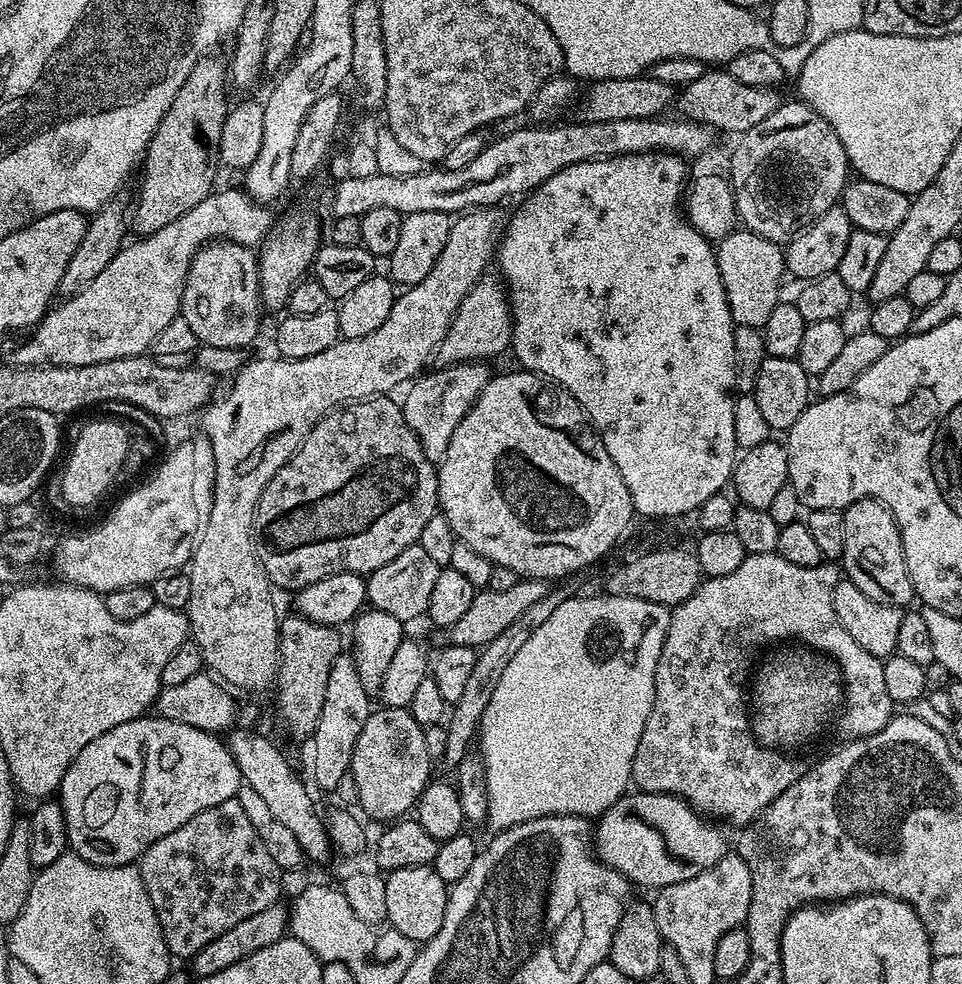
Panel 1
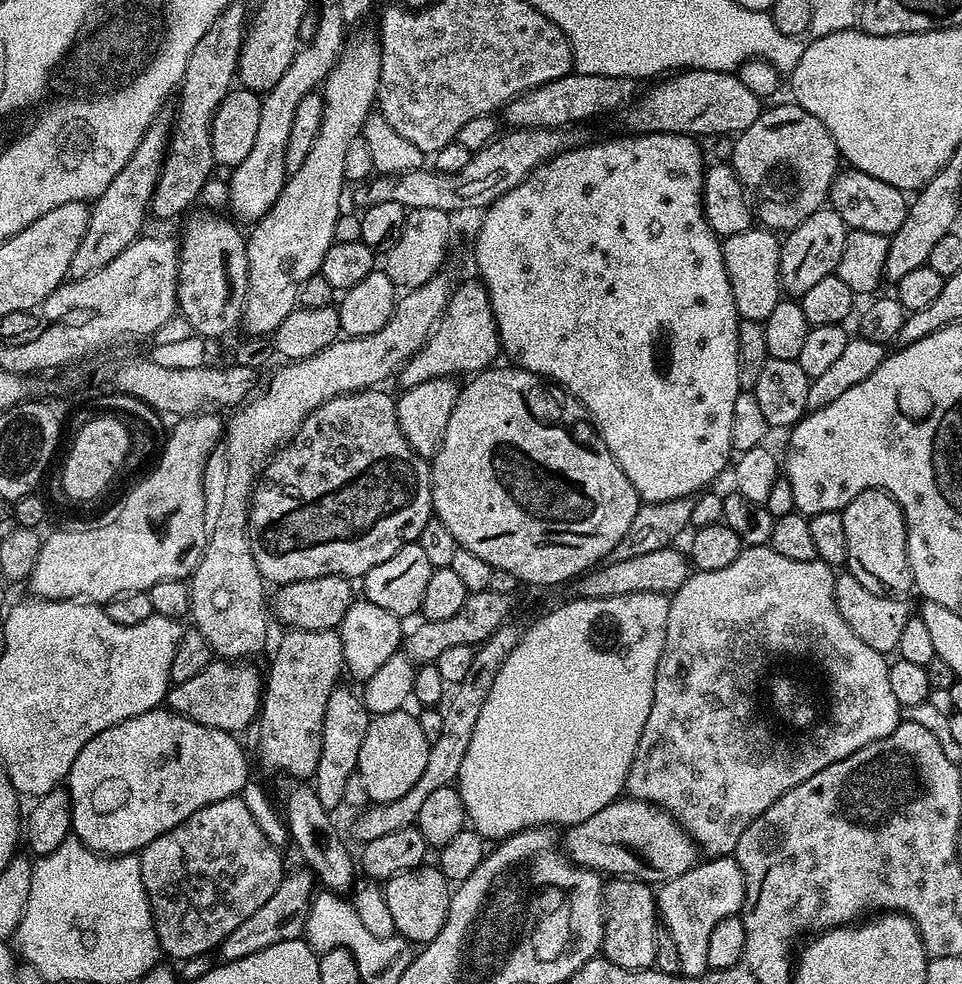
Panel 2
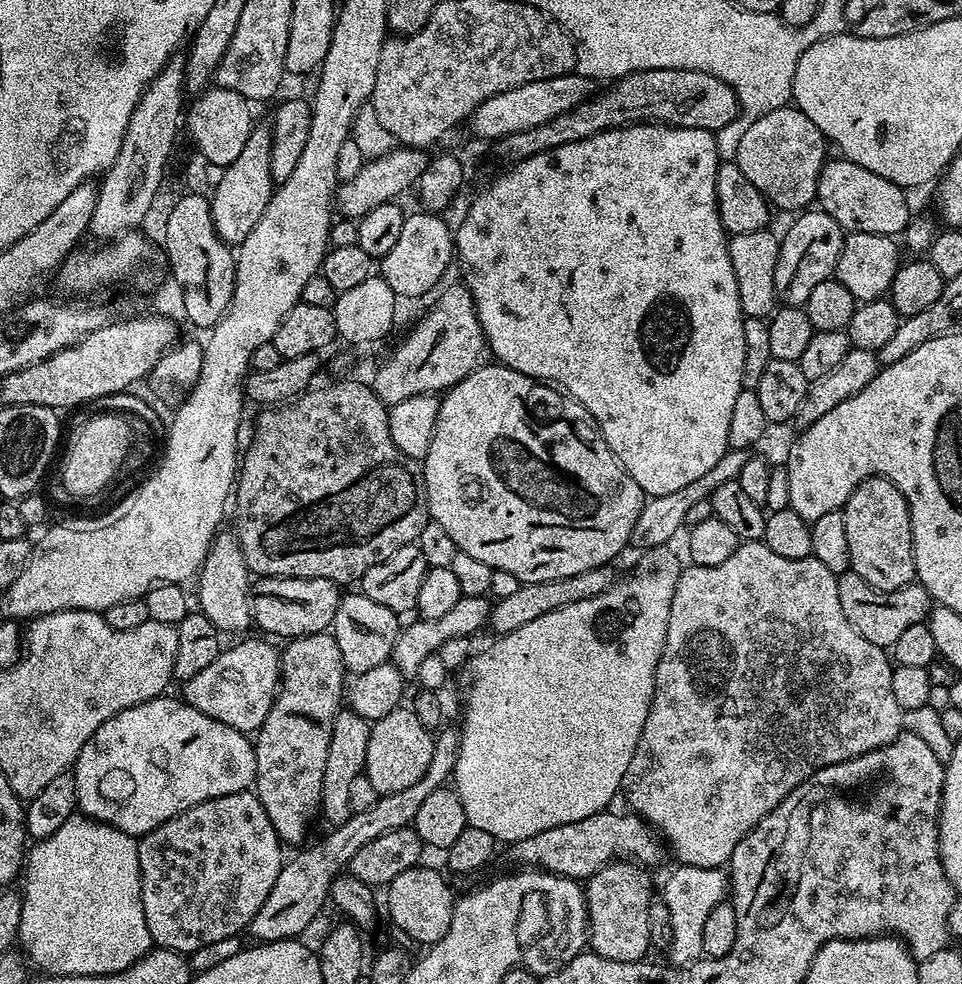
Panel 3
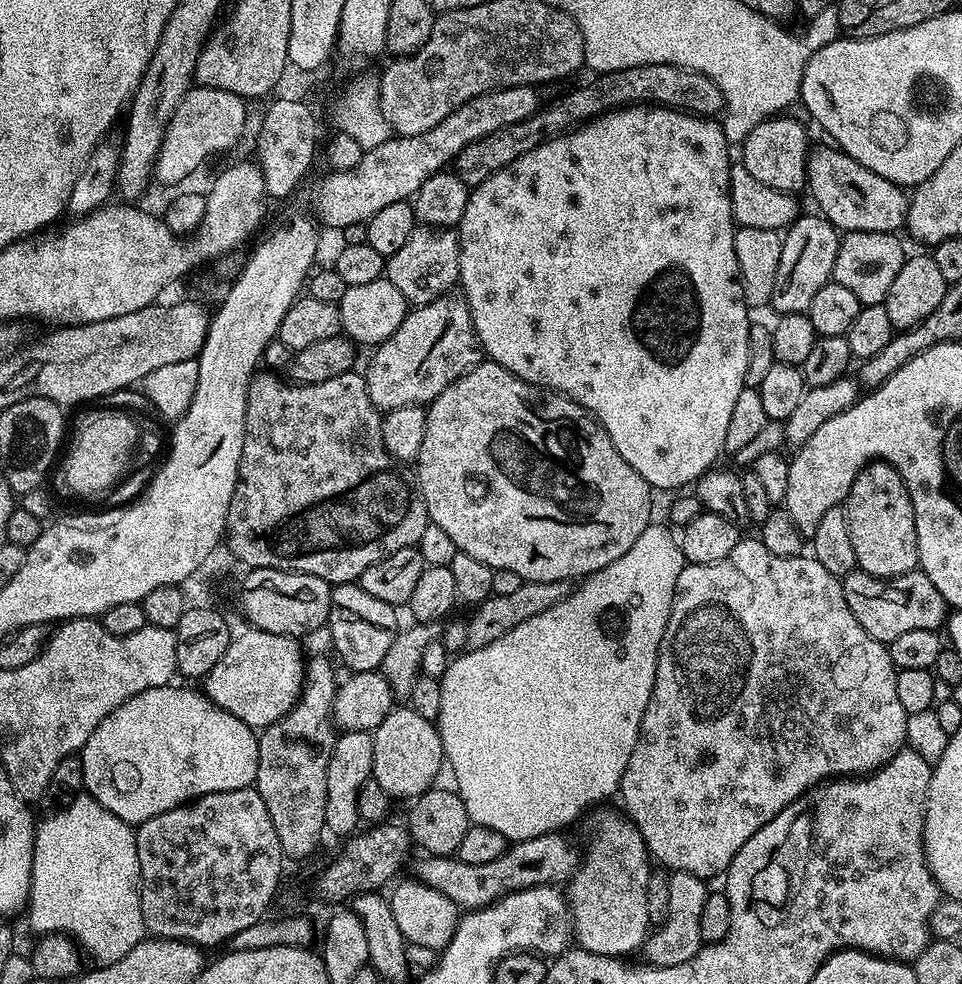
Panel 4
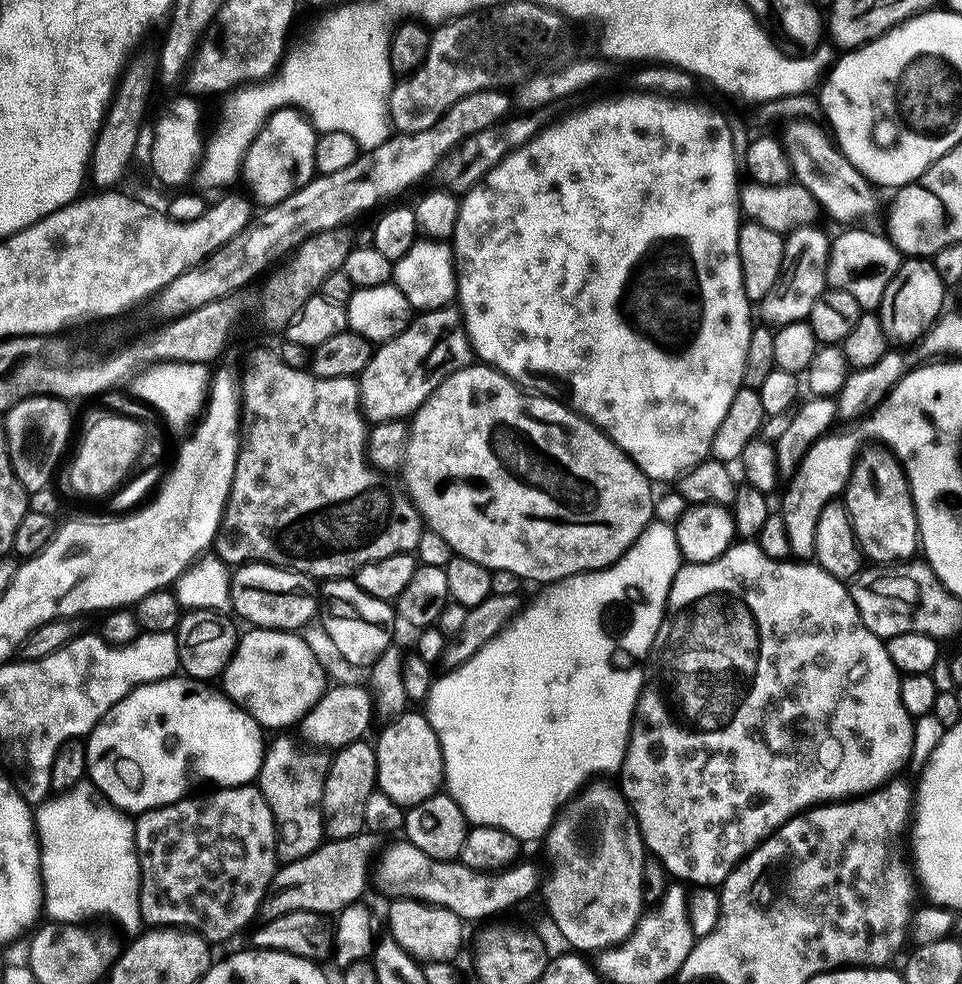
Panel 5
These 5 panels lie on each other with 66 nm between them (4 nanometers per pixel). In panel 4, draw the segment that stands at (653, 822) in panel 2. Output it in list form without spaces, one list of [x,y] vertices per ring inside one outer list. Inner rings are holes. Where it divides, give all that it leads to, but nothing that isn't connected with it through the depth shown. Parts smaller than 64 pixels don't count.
[[[559,831],[555,832],[547,832],[544,836],[535,836],[534,838],[530,838],[529,840],[518,840],[515,841],[509,848],[503,852],[498,858],[494,858],[494,862],[488,862],[483,864],[482,866],[474,866],[470,862],[462,862],[461,860],[457,860],[452,856],[428,856],[424,858],[424,861],[420,864],[420,873],[418,873],[418,879],[421,884],[429,884],[431,888],[434,890],[438,890],[438,894],[442,894],[446,899],[449,899],[450,902],[456,904],[457,909],[460,910],[479,910],[481,908],[488,907],[489,904],[495,904],[497,900],[500,899],[502,896],[507,896],[509,892],[520,892],[524,888],[532,888],[535,886],[548,886],[551,885],[553,882],[560,882],[556,880],[565,881],[575,869],[578,863],[578,852],[576,856],[576,852],[574,849],[571,848],[570,845],[567,844],[566,841],[560,837],[561,833]]]

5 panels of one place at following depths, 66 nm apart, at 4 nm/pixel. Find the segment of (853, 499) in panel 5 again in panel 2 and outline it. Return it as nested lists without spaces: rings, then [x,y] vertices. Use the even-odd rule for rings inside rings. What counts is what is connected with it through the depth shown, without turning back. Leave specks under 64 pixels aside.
[[[868,488],[844,507],[840,517],[846,528],[847,572],[858,578],[870,594],[907,597],[907,592],[911,593],[914,588],[908,557],[908,531],[904,512],[896,499],[882,488]]]

